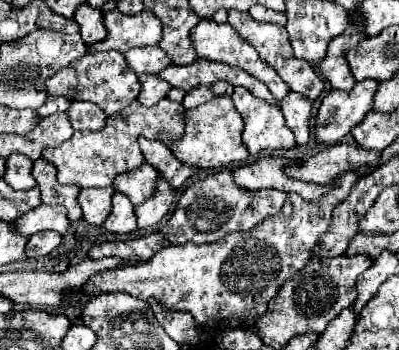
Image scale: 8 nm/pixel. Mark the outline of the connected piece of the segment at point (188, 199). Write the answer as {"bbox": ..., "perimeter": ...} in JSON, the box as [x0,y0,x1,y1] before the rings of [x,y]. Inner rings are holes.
{"bbox":[159,168,287,244],"perimeter":[[[223,168],[221,172],[207,176],[205,180],[193,182],[185,194],[181,196],[173,216],[167,220],[167,224],[159,230],[161,234],[167,234],[173,244],[205,244],[205,242],[217,242],[225,238],[231,232],[247,232],[255,228],[265,218],[279,214],[279,210],[285,204],[287,194],[279,190],[245,190],[235,184],[233,172],[229,168]]]}

